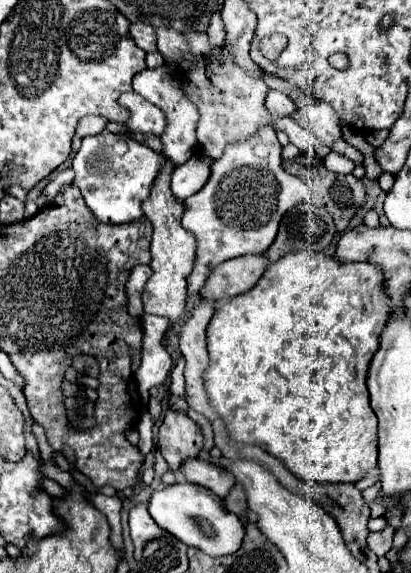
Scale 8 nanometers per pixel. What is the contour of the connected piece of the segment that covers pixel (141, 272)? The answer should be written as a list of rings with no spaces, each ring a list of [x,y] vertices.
[[[136,266],[130,274],[130,280],[126,284],[126,292],[128,292],[128,312],[130,316],[136,316],[140,318],[144,312],[142,312],[142,292],[144,292],[144,286],[150,278],[150,272],[152,268],[150,266]]]

